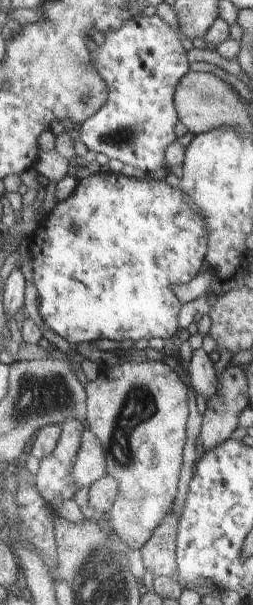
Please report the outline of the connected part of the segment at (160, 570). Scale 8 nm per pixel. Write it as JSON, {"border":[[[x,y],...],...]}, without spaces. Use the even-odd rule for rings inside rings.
{"border":[[[172,505],[172,513],[164,517],[164,521],[152,534],[152,539],[140,550],[143,565],[154,578],[179,575],[176,555],[178,531],[179,519],[174,515],[174,505]]]}

